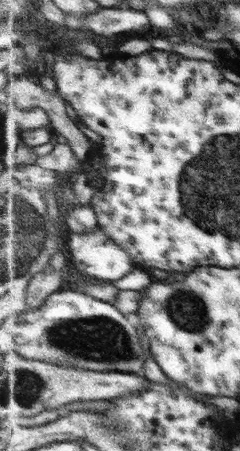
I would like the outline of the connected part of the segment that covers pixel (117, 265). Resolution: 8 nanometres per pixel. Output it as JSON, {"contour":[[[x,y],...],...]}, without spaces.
{"contour":[[[100,224],[92,232],[73,233],[69,254],[75,260],[77,272],[87,279],[119,281],[137,267],[131,254],[107,235]]]}

